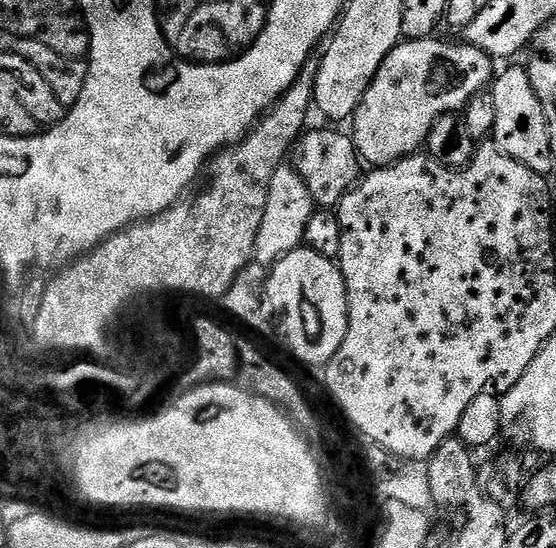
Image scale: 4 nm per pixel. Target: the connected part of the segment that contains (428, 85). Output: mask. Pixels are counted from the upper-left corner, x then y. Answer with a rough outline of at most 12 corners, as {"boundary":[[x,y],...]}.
{"boundary":[[401,40],[350,118],[361,162],[393,165],[487,90],[493,58]]}

